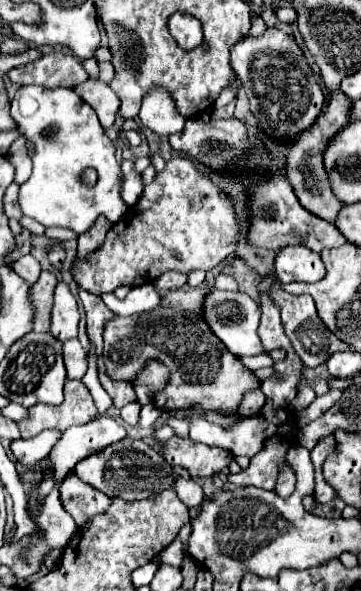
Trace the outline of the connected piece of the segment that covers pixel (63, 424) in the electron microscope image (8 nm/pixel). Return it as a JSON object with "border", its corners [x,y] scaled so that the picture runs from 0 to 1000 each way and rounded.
{"border":[[[202,646],[180,650],[180,680],[169,687],[86,687],[86,707],[53,714],[53,728],[64,741],[102,738],[125,724],[186,728],[202,717],[235,717],[258,711],[269,694],[247,694],[247,667],[202,667]]]}

